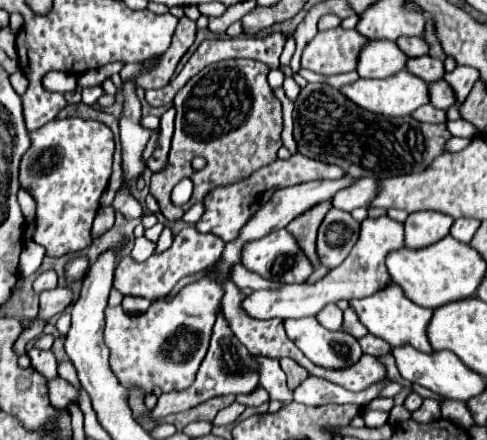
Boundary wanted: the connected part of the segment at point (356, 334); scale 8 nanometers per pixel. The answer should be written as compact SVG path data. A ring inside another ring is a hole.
M347 308L347 310L343 312L343 332L345 332L345 334L351 334L351 336L356 339L367 334L367 328L359 322L357 314L355 314L351 308Z

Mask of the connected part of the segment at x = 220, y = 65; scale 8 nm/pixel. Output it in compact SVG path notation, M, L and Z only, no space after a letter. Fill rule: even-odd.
M223 60L203 68L177 92L177 118L169 166L151 178L151 194L169 222L179 220L195 202L201 202L211 188L239 182L261 168L261 164L265 166L277 160L277 150L283 146L283 116L281 102L273 96L273 90L267 84L267 72L269 66L257 60ZM259 136L263 136L263 142ZM195 156L207 158L205 170L195 172L191 168ZM185 176L193 180L193 196L185 206L175 206L169 196L173 186Z

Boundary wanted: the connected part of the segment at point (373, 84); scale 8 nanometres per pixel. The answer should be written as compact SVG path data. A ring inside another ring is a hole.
M401 70L401 72L397 72L397 74L389 76L389 78L383 78L383 80L359 78L357 82L343 86L341 92L351 102L355 102L357 106L361 106L361 108L365 108L369 112L375 112L375 114L383 114L383 116L407 116L415 108L419 108L419 106L429 102L427 84L421 78L417 78L411 72L407 72L407 70Z

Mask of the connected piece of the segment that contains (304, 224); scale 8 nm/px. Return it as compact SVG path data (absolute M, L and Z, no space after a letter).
M331 202L317 204L309 212L297 216L291 224L287 224L287 232L297 240L297 244L301 244L301 250L305 252L305 256L309 256L313 260L315 268L319 266L319 256L315 252L315 236L317 236L317 228L329 208L331 208Z

